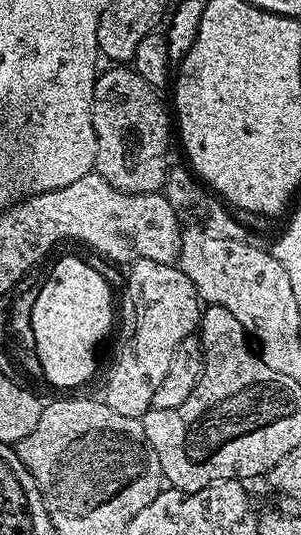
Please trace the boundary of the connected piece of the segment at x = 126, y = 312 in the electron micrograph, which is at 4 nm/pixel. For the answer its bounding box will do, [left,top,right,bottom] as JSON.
[104,260,200,418]

